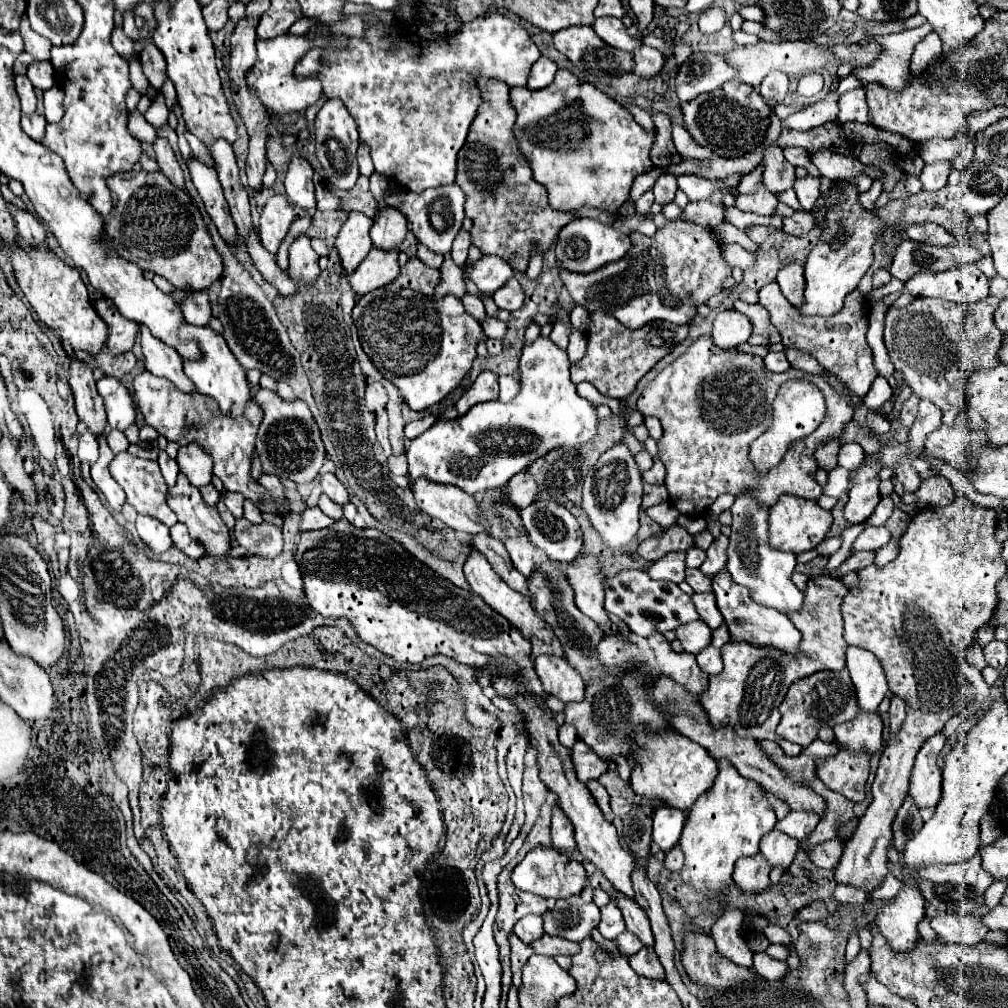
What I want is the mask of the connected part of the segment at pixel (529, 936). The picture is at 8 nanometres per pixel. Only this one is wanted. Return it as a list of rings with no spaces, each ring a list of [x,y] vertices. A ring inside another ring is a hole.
[[[535,914],[523,916],[523,918],[515,924],[515,934],[519,936],[521,942],[533,944],[535,940],[539,940],[539,936],[545,934],[545,930],[543,930],[543,918],[541,918],[541,916],[535,916]]]

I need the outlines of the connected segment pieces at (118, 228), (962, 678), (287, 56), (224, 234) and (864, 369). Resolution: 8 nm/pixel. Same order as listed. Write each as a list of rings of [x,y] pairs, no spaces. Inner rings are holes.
[[[121,172],[109,176],[107,186],[113,196],[113,208],[111,216],[103,218],[103,228],[107,228],[107,240],[111,238],[121,258],[145,272],[167,278],[175,288],[185,292],[205,290],[221,278],[223,264],[211,244],[203,216],[191,198],[173,186],[163,172]]]
[[[969,500],[963,504],[951,502],[949,506],[935,506],[925,508],[919,516],[915,516],[899,540],[899,556],[887,564],[885,568],[863,568],[859,572],[859,588],[851,588],[847,598],[841,604],[843,622],[845,622],[845,642],[849,646],[859,646],[873,652],[889,682],[889,690],[905,700],[907,704],[907,718],[901,730],[889,740],[879,770],[875,774],[871,792],[873,802],[869,804],[865,816],[859,820],[859,826],[851,840],[847,840],[843,850],[843,860],[835,868],[835,882],[837,884],[851,884],[855,888],[863,888],[869,896],[883,884],[887,874],[887,846],[893,840],[891,824],[899,806],[907,796],[909,776],[913,770],[915,756],[923,742],[941,732],[945,722],[955,714],[967,710],[971,700],[975,698],[975,708],[981,708],[989,696],[989,686],[983,682],[983,676],[977,668],[969,666],[965,660],[965,646],[975,640],[975,632],[979,626],[987,624],[995,612],[999,602],[997,598],[997,582],[1007,576],[1007,564],[1001,558],[1003,544],[995,540],[995,512],[981,508]]]
[[[283,34],[277,36],[273,40],[257,40],[257,62],[253,66],[253,70],[249,72],[249,82],[257,82],[257,94],[259,100],[269,106],[277,116],[285,116],[291,112],[301,112],[305,108],[309,108],[311,104],[315,104],[321,98],[321,84],[315,78],[307,78],[307,80],[295,80],[295,64],[305,56],[305,52],[309,52],[311,48],[347,48],[349,38],[347,36],[337,36],[337,38],[309,38],[305,34],[295,36],[295,34]]]
[[[191,158],[187,162],[187,166],[191,172],[191,180],[203,198],[205,210],[211,216],[213,224],[217,226],[217,232],[221,234],[221,238],[227,244],[235,246],[237,244],[237,228],[235,228],[235,222],[229,214],[227,200],[223,196],[223,188],[217,180],[217,172],[213,168],[207,168],[205,164],[201,164],[197,158]]]
[[[769,282],[761,288],[759,304],[769,312],[769,318],[773,322],[773,326],[779,330],[783,344],[787,348],[795,348],[795,350],[813,354],[825,370],[837,374],[859,398],[863,398],[869,392],[869,388],[879,372],[873,366],[871,348],[865,342],[869,302],[859,290],[853,290],[845,298],[845,308],[841,308],[841,312],[837,312],[835,316],[829,316],[829,318],[803,316],[795,306],[791,306],[785,300],[777,282]]]

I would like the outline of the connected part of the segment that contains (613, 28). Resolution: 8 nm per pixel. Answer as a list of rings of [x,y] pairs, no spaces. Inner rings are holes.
[[[597,18],[593,24],[593,30],[599,34],[601,40],[605,40],[609,46],[619,50],[635,50],[639,44],[643,44],[643,36],[629,36],[625,24],[619,18]]]

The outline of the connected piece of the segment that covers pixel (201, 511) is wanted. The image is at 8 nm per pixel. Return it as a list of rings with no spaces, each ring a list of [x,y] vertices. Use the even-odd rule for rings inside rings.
[[[181,472],[177,474],[177,484],[167,490],[167,504],[169,504],[171,510],[177,514],[179,522],[183,522],[183,524],[189,528],[189,534],[191,534],[195,540],[203,542],[203,546],[207,548],[207,552],[217,558],[217,568],[219,568],[219,570],[227,570],[229,566],[227,566],[227,562],[221,560],[221,558],[227,554],[227,548],[231,546],[231,544],[229,544],[229,542],[231,542],[231,540],[229,540],[229,530],[227,530],[227,526],[223,524],[223,520],[219,518],[217,510],[215,510],[213,506],[209,506],[209,504],[203,502],[199,490],[197,490],[195,486],[191,486],[189,480],[187,480],[185,476],[181,476]]]

